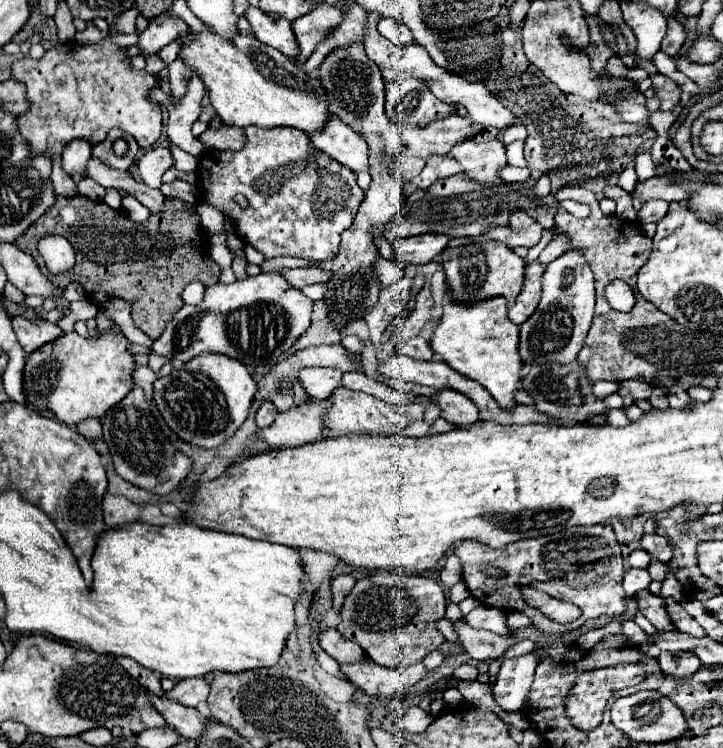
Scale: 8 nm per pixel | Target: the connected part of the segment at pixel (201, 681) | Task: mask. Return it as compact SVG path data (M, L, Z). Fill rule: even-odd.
M190 677L178 681L176 687L166 693L166 697L186 707L198 707L202 701L208 699L208 693L210 693L210 683L206 681L206 677L196 677L196 679Z

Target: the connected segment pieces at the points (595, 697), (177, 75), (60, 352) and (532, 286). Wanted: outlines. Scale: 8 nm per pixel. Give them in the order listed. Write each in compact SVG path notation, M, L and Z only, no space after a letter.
M621 663L610 665L605 668L594 669L584 671L580 675L580 679L576 679L574 687L570 689L568 693L568 699L566 699L566 707L568 707L568 717L572 721L574 727L582 729L582 731L590 731L594 729L596 725L600 725L602 721L602 713L606 709L606 701L614 695L614 691L620 691L620 689L626 689L630 685L637 685L642 682L646 675L644 667L638 663Z
M176 59L174 63L168 65L170 69L170 95L174 99L182 99L186 95L186 89L188 89L188 81L190 77L194 75L194 71L190 67L186 67L180 59Z
M118 325L114 329L90 335L88 339L80 337L76 331L62 333L58 339L42 345L40 349L28 355L24 367L24 393L28 397L28 403L34 409L44 407L54 411L56 419L70 427L84 421L86 417L104 417L104 413L110 407L118 405L118 401L122 401L122 397L126 397L126 393L130 393L130 389L134 387L132 373L138 365L134 361L134 353L130 351L130 347L132 343L126 339L126 335L120 331Z
M538 263L528 265L528 273L526 273L524 287L522 287L522 291L520 291L514 307L508 311L510 321L514 321L516 325L524 323L534 313L534 309L538 305L538 299L540 299L542 273L544 273L544 267L540 267Z

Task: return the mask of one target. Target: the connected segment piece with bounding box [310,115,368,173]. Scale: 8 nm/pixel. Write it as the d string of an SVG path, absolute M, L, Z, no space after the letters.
M334 115L318 133L310 133L310 141L318 151L326 153L328 157L336 159L338 163L346 165L356 173L368 169L366 141L350 127L342 125L342 121Z

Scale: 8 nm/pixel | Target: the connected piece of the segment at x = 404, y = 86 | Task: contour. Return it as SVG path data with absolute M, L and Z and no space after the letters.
M424 81L386 83L386 115L398 125L426 125L454 111L456 105L438 101Z

